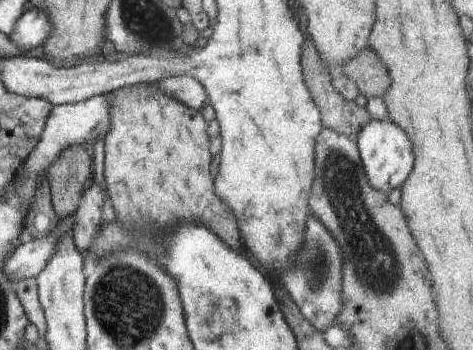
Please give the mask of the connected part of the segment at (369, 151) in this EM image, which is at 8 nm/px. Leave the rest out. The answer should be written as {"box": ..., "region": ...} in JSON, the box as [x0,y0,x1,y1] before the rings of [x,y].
{"box":[357,119,414,194],"region":[[[370,119],[357,134],[357,147],[368,177],[370,186],[378,192],[389,194],[392,190],[402,186],[408,178],[414,164],[412,143],[408,140],[406,132],[398,128],[391,120]]]}

